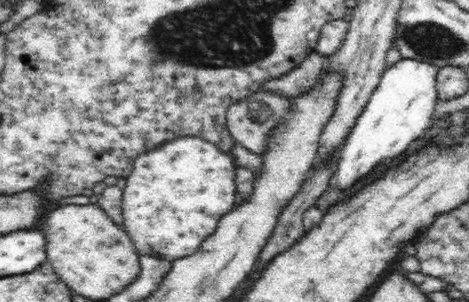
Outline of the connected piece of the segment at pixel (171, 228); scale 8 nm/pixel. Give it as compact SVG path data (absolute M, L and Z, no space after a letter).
M177 137L142 153L132 162L130 176L121 183L122 228L127 232L140 255L154 255L172 263L194 254L218 226L221 216L234 206L235 174L238 166L229 152L200 137Z

